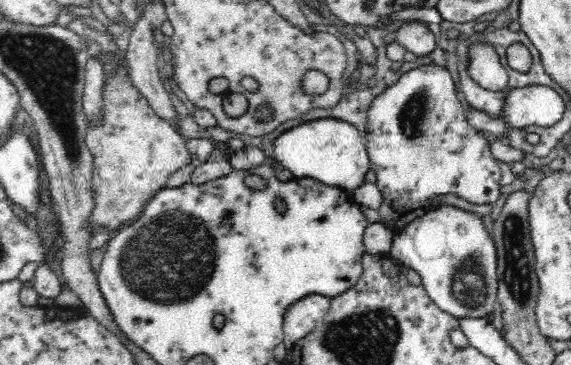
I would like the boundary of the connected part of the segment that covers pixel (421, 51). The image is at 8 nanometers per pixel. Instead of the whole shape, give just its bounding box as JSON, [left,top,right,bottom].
[396,21,436,55]

